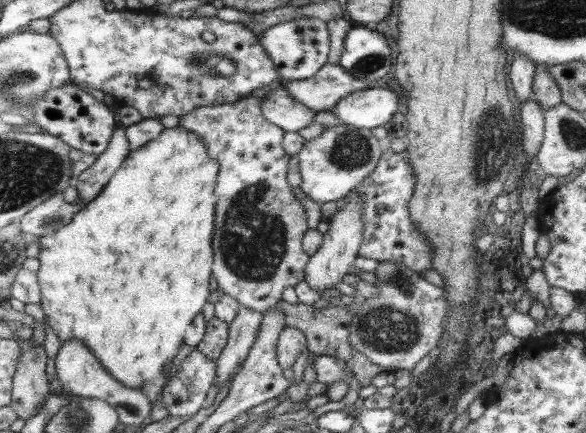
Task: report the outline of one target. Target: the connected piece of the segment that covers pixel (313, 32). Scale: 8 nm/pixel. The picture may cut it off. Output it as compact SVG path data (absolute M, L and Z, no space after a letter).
M301 17L267 28L262 35L262 45L279 69L279 77L287 80L307 79L327 64L330 37L327 37L325 23L314 17Z

